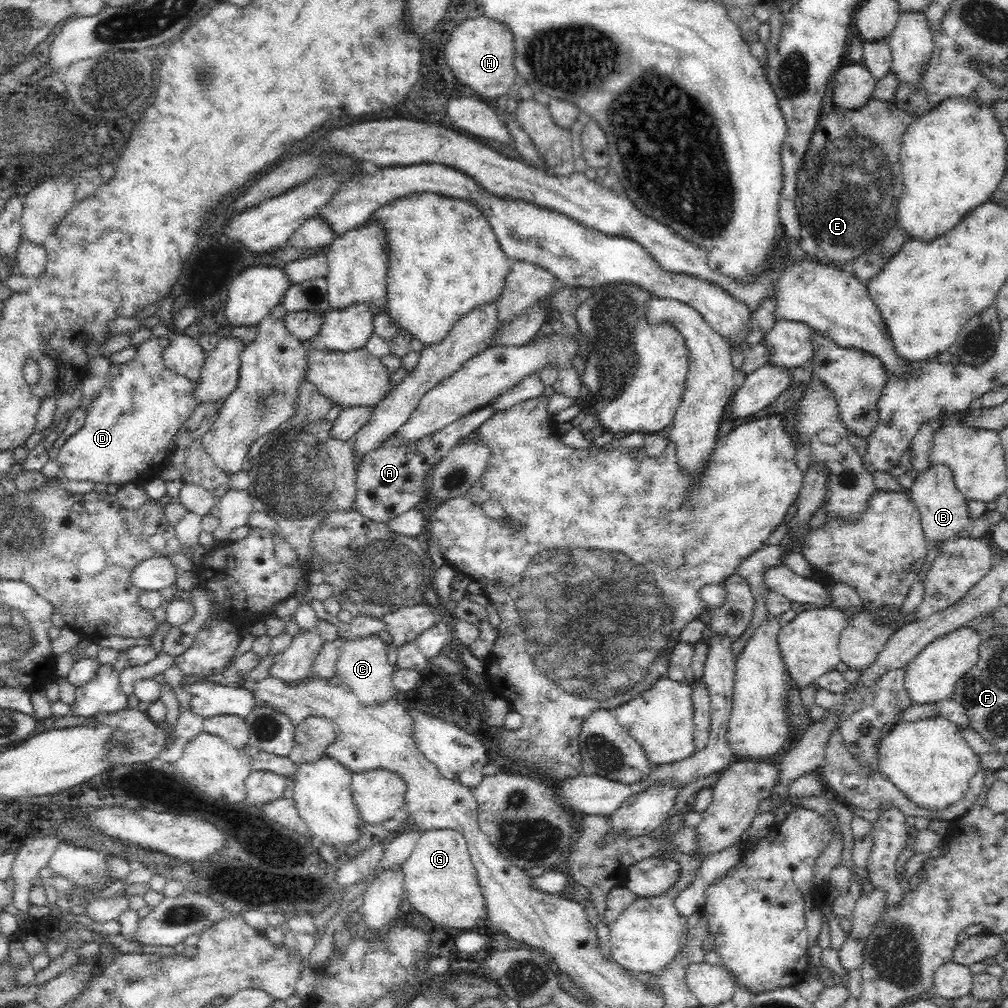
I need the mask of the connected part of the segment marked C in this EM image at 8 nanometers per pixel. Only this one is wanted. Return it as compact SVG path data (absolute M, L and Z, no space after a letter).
M377 633L356 636L352 640L344 640L342 644L343 650L336 664L336 674L365 706L382 703L384 700L389 702L396 691L391 679L393 666L388 663L388 645Z

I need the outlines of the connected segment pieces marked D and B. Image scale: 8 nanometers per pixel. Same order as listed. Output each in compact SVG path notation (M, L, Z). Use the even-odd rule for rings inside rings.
M158 338L142 343L138 356L130 362L113 364L109 372L109 383L93 399L87 408L84 426L69 436L59 449L57 463L61 476L74 482L103 482L104 484L127 484L134 480L159 478L159 473L168 463L171 444L176 432L197 407L193 391L197 388L199 378L190 380L168 370L162 360L162 352L170 344L170 338ZM120 396L130 400L122 400Z
M932 465L923 471L913 482L910 489L911 499L916 509L922 514L922 531L927 543L927 552L937 543L957 539L959 533L968 528L971 520L964 495L956 488L952 480L952 471L947 465Z

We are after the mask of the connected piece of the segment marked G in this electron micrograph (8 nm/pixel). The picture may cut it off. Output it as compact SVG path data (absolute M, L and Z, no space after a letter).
M449 829L424 831L412 854L400 865L411 906L434 924L461 931L475 929L485 912L483 893L466 844L460 832Z

